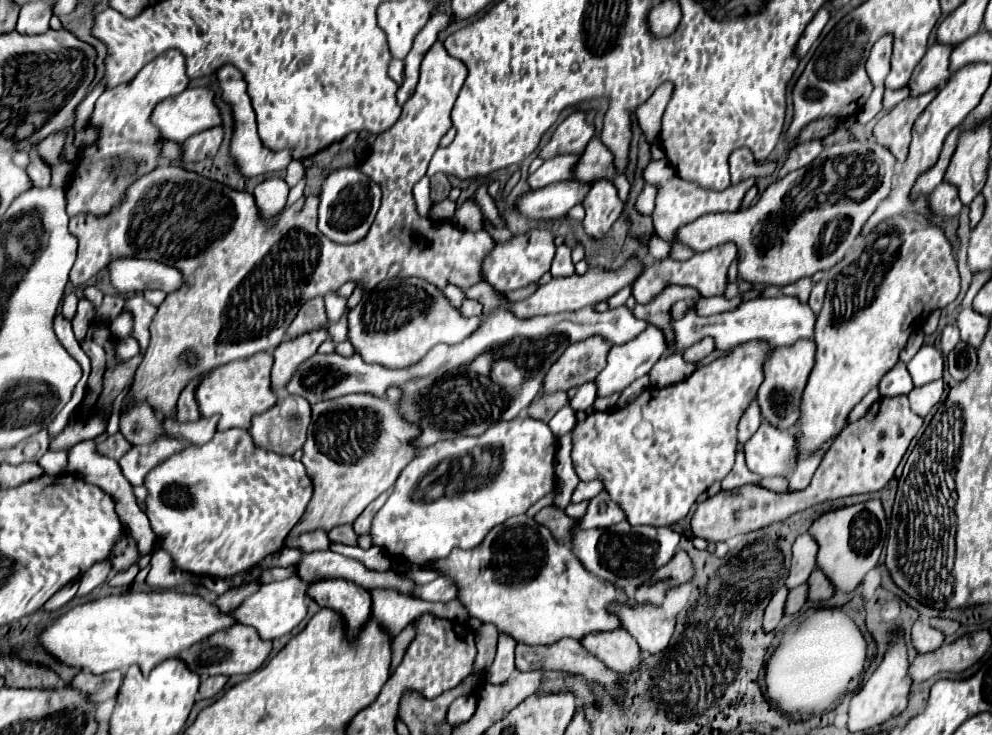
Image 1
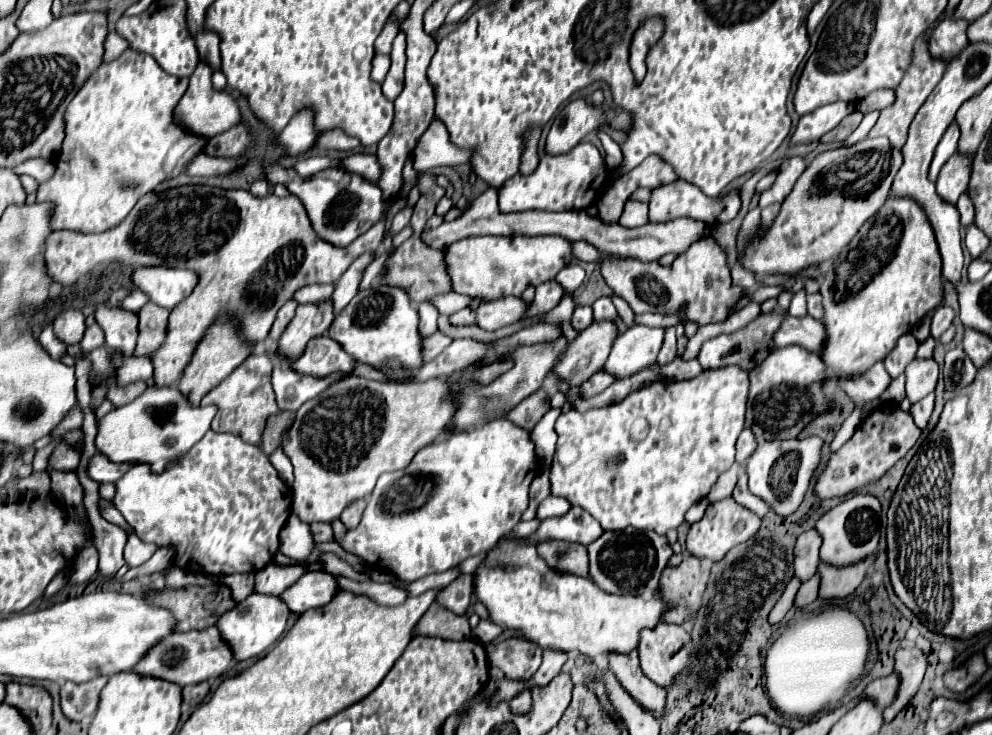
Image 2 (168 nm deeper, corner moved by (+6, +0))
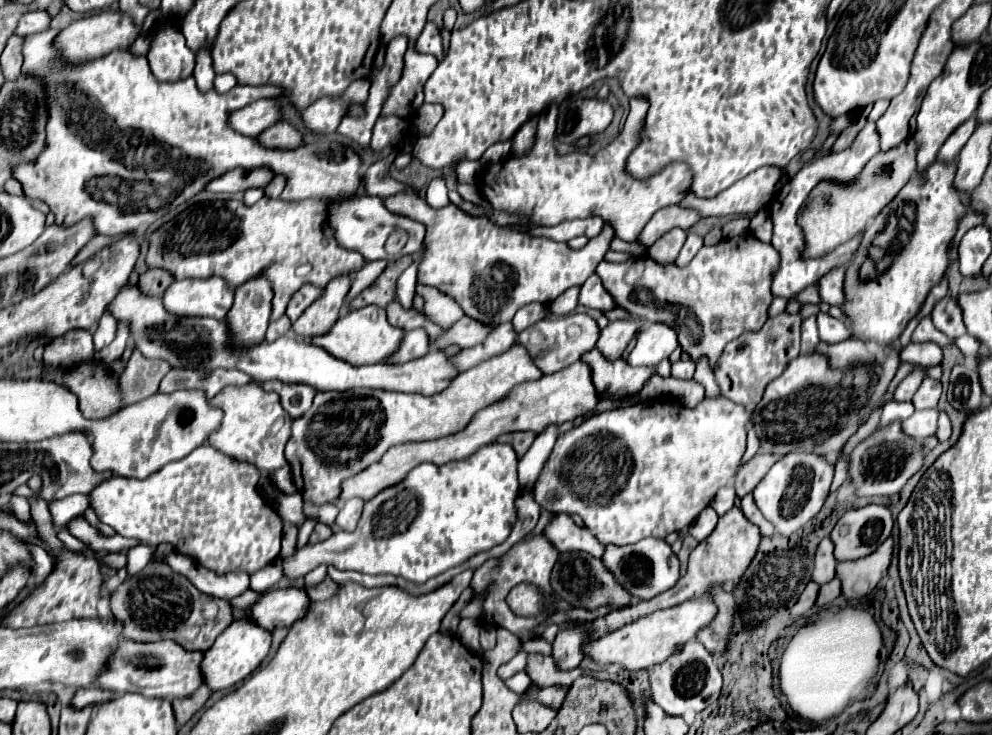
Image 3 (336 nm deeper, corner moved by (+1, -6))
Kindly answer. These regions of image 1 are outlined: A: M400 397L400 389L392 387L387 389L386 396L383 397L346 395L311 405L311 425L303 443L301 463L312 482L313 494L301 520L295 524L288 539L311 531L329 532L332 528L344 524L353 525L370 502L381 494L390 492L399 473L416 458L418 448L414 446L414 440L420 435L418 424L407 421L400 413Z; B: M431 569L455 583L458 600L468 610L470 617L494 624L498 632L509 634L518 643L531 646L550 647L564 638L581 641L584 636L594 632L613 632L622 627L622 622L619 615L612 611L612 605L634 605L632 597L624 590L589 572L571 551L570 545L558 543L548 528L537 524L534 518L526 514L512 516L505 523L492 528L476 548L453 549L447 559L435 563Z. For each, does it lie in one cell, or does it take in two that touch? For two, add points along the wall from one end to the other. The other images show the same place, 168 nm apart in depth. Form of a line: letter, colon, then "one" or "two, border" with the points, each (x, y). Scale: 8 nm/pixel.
A: one
B: one

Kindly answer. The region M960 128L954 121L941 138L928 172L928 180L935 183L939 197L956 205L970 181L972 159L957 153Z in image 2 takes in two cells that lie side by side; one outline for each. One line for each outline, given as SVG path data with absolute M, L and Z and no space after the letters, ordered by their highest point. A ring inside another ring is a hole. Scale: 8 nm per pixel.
M954 121L949 125L948 131L946 131L941 138L934 153L933 161L932 164L930 164L928 172L928 180L930 180L931 183L936 183L941 168L943 168L949 158L957 153L959 137L960 128L957 122Z
M955 153L941 168L936 180L936 192L948 204L956 205L970 181L972 159Z

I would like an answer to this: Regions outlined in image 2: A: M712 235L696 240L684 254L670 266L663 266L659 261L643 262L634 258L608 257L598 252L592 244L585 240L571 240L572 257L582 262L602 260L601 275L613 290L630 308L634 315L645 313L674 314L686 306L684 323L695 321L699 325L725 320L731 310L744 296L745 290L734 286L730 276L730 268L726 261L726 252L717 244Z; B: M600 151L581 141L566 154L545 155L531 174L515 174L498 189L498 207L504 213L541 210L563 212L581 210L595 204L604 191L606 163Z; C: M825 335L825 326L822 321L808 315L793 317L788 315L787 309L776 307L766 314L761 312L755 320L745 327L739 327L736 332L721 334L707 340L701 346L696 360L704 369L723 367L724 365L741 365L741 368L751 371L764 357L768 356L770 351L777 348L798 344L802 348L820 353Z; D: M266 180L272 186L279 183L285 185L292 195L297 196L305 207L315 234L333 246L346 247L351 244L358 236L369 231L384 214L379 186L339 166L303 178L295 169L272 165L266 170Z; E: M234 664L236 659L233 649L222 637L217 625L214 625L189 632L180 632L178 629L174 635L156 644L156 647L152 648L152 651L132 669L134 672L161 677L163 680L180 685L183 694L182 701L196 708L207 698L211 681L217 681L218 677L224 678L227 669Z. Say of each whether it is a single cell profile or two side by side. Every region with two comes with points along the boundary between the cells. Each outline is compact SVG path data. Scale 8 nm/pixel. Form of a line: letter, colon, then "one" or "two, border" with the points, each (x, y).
A: one
B: one
C: two, border (787, 315), (770, 335), (770, 341), (774, 348)
D: one
E: two, border (210, 682), (205, 680), (182, 687)

